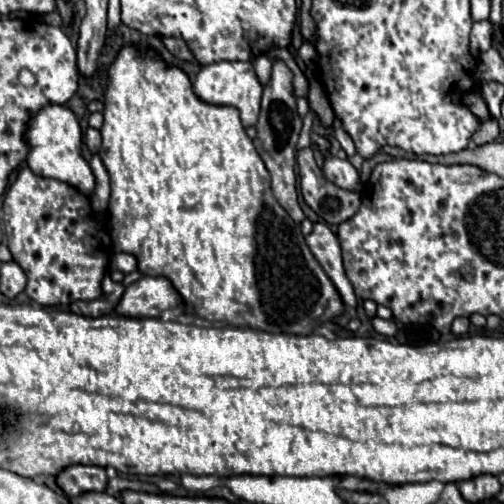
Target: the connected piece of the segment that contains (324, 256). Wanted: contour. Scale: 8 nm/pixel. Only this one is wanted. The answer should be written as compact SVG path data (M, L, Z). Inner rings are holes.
M314 224L314 230L310 236L306 236L306 244L310 246L312 254L320 262L320 266L326 270L328 278L336 286L344 306L356 308L358 298L354 294L354 288L350 286L350 280L344 274L342 266L342 254L340 254L340 244L334 232L326 224Z

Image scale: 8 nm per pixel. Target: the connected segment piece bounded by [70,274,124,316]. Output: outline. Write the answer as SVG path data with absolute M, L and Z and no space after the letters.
M106 274L102 280L102 294L96 300L88 300L88 302L74 302L70 306L70 310L74 314L86 314L86 316L102 316L102 314L112 314L116 304L120 302L124 294L124 286L110 280L110 276Z

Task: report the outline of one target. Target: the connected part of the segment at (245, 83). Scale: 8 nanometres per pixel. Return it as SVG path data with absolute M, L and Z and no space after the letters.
M216 62L216 64L202 66L202 70L198 72L192 88L194 88L194 94L208 104L238 108L244 128L254 126L258 122L262 86L260 86L260 82L256 78L256 72L254 72L250 62Z

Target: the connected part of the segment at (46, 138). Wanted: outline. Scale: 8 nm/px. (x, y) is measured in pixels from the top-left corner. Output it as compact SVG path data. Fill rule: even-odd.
M44 106L28 124L26 140L30 144L28 152L28 166L34 170L34 174L42 174L42 178L58 178L60 182L70 182L76 190L82 190L82 194L90 196L94 192L96 180L90 164L82 156L82 130L78 126L78 120L72 110L66 106Z

